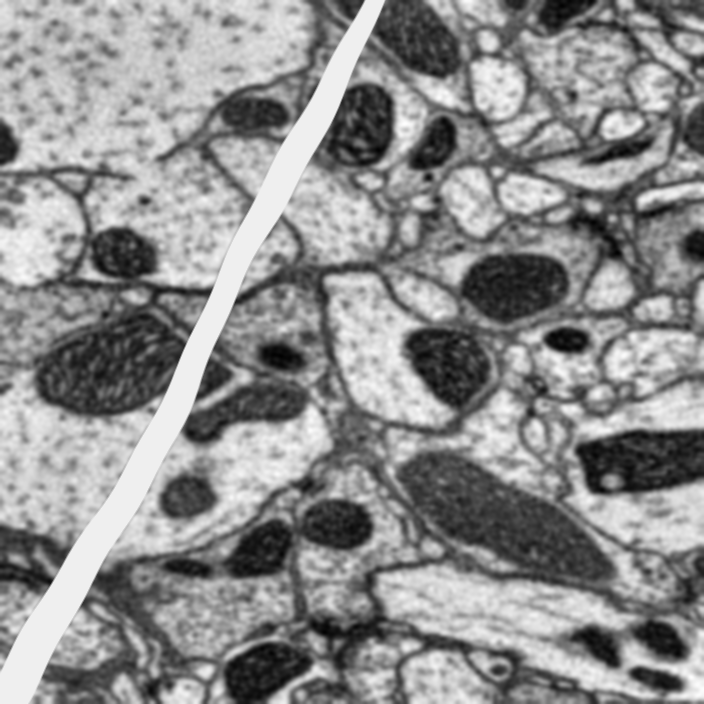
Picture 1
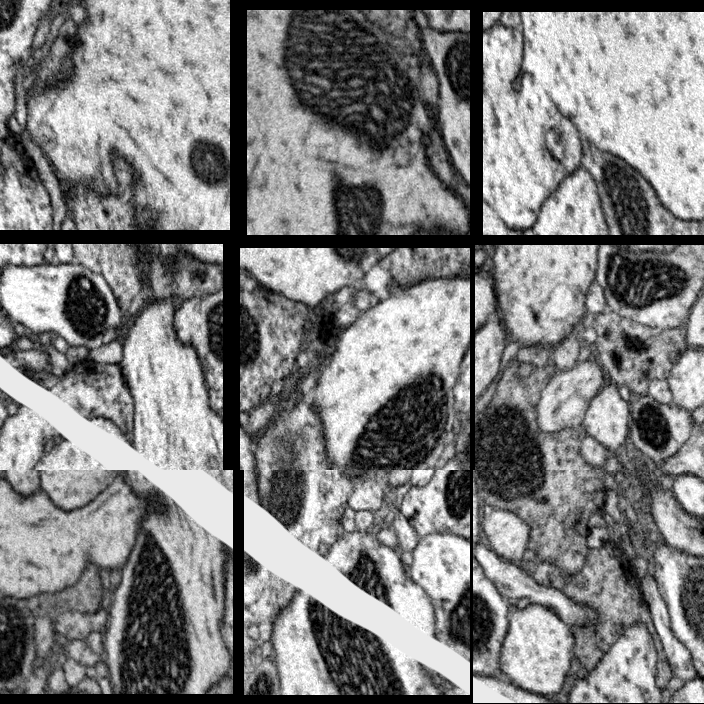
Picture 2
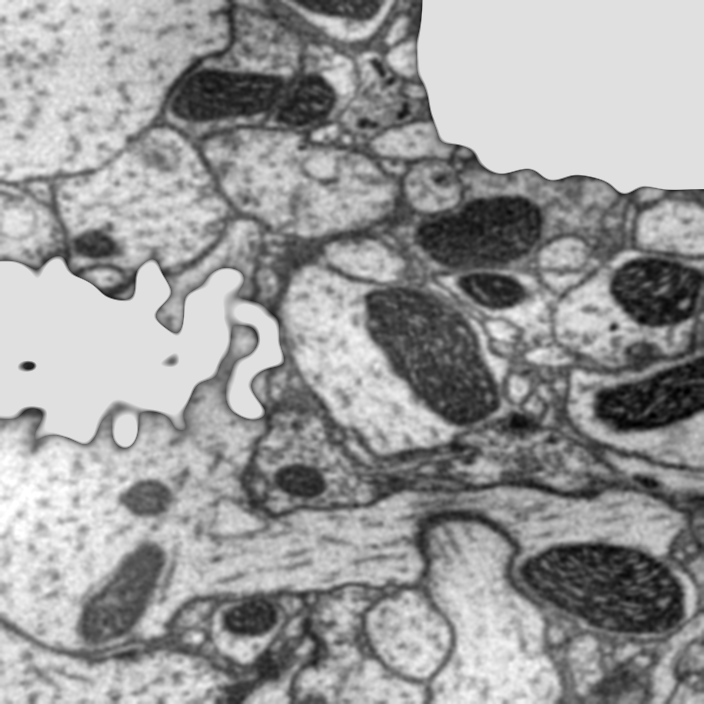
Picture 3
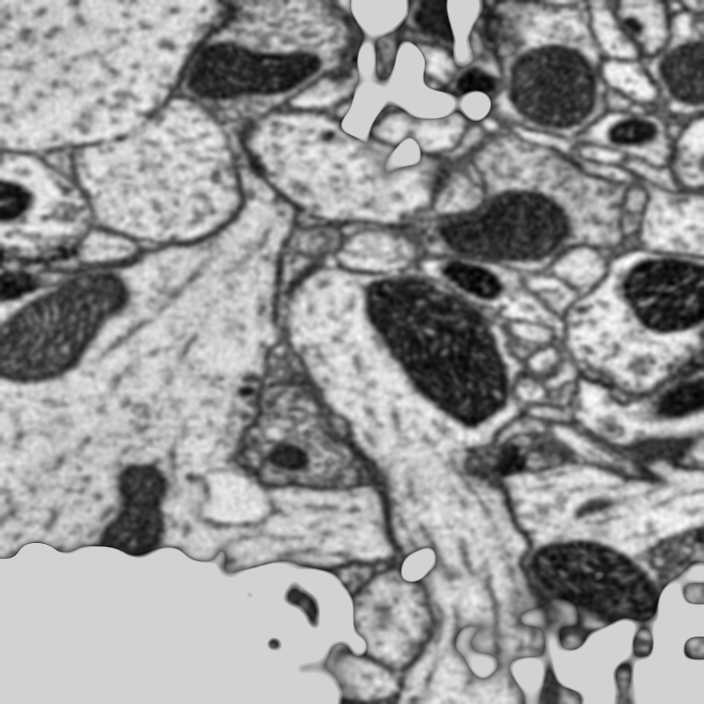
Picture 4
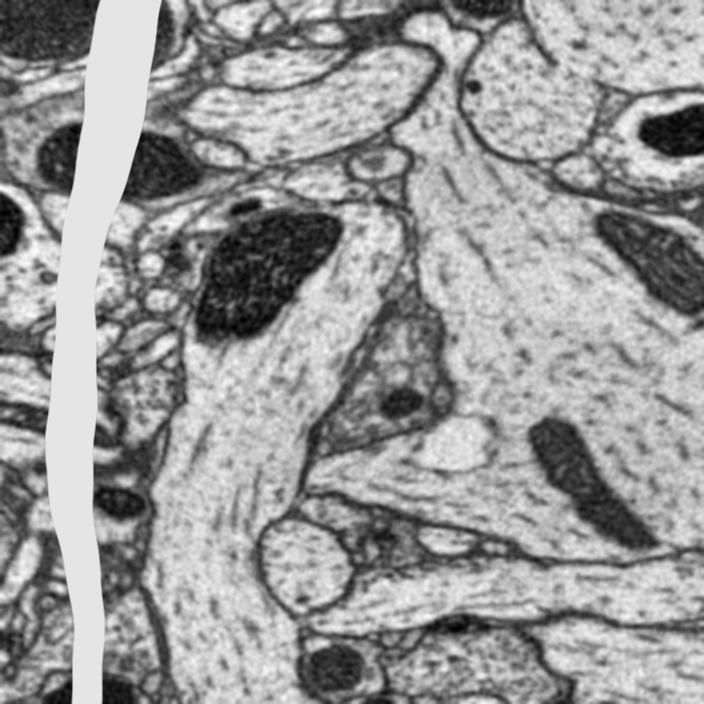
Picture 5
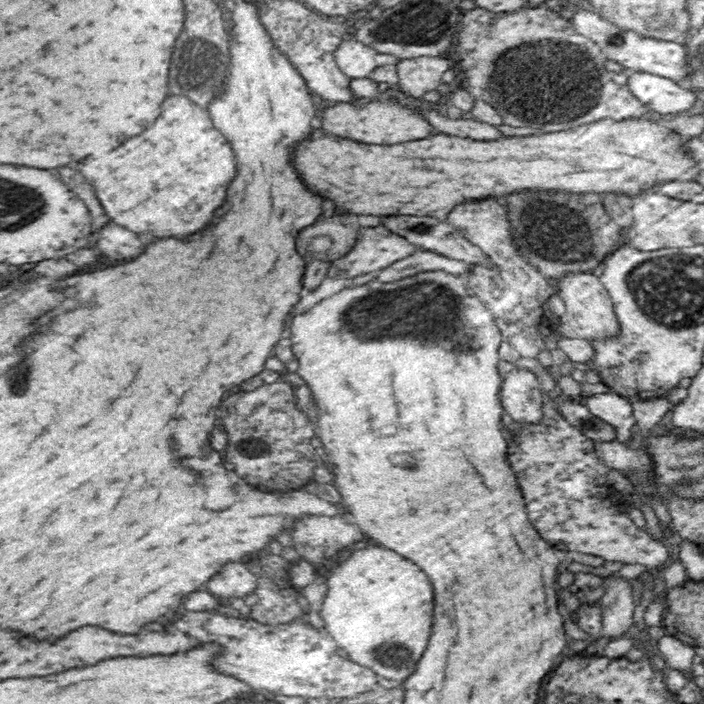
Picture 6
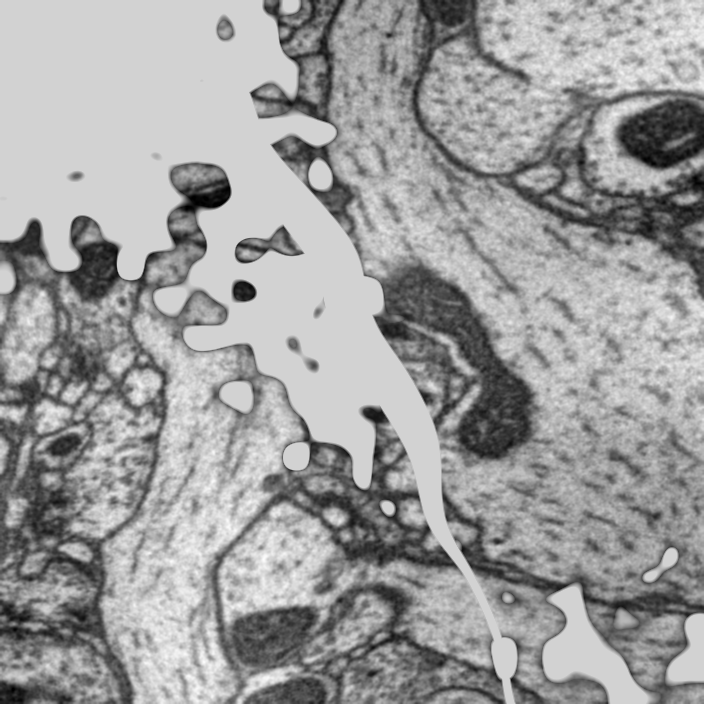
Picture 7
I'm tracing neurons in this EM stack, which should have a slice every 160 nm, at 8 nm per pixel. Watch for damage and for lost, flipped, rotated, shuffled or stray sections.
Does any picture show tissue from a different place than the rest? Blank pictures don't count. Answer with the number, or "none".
none

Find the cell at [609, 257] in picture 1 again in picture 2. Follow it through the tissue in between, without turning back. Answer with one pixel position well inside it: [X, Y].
[508, 534]

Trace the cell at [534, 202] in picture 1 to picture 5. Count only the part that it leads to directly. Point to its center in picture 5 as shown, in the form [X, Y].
[272, 68]

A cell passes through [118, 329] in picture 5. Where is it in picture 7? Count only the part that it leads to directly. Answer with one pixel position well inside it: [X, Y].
[47, 417]

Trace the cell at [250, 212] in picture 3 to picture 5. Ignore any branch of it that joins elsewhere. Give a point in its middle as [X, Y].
[373, 90]

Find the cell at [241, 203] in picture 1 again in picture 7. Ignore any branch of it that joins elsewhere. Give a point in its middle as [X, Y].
[487, 121]

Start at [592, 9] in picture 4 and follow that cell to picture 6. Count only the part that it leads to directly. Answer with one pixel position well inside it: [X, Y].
[639, 55]

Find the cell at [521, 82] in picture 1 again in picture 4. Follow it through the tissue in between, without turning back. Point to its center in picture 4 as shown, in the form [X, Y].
[432, 59]

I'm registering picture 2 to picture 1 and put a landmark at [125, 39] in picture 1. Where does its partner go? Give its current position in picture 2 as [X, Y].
[649, 56]

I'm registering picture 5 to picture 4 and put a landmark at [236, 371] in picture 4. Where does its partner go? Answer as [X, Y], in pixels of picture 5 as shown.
[452, 298]

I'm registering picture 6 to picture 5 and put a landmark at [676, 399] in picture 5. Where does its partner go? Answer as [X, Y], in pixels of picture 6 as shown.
[39, 454]

